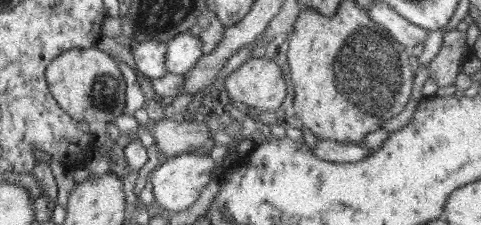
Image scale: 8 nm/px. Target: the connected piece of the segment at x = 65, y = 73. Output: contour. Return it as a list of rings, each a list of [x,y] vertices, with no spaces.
[[[97,47],[73,48],[64,52],[47,68],[48,86],[53,98],[75,119],[92,126],[104,125],[119,118],[125,108],[126,83],[117,62]]]

